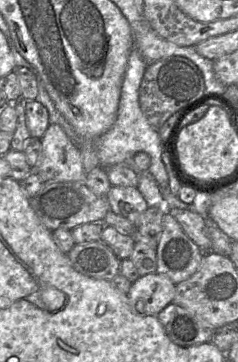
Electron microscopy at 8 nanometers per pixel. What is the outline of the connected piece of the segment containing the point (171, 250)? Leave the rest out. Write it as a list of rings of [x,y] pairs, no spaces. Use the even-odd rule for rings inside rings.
[[[166,210],[163,216],[163,230],[156,248],[156,273],[168,276],[175,285],[187,280],[200,267],[204,253],[182,229],[171,211]]]

